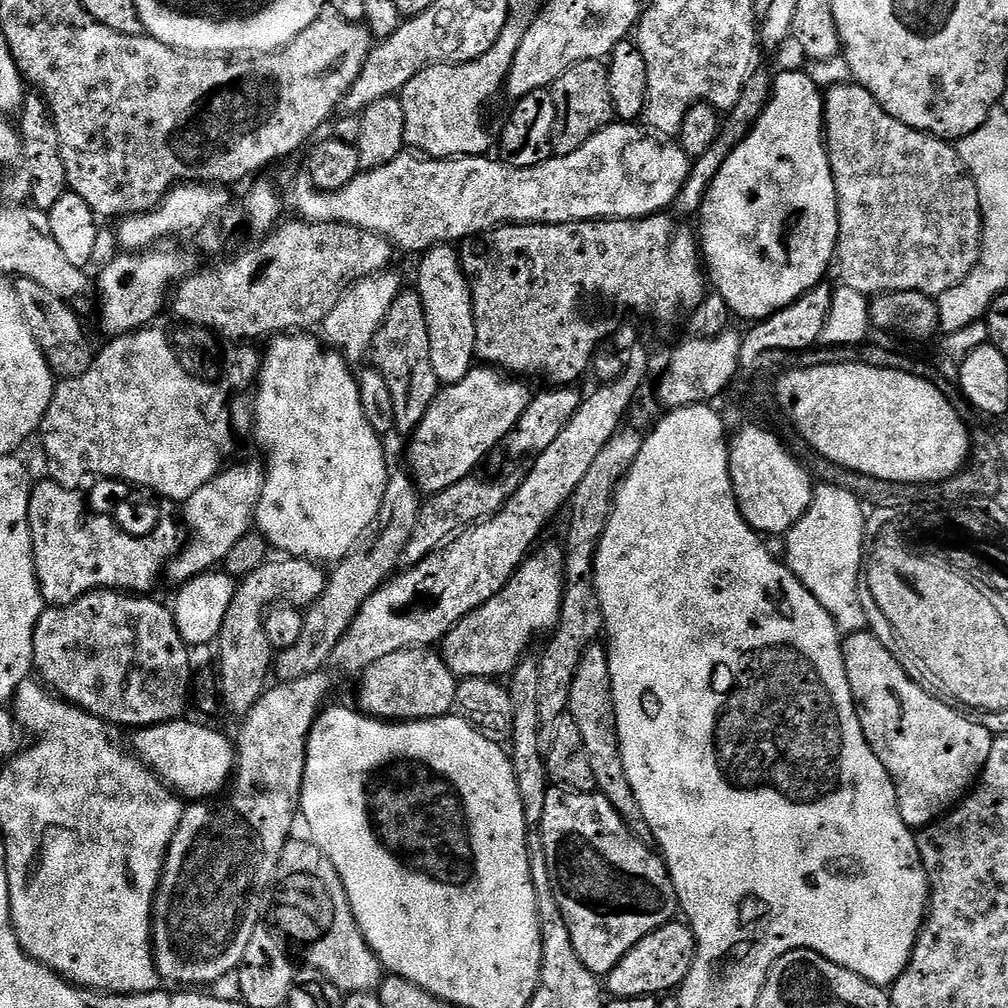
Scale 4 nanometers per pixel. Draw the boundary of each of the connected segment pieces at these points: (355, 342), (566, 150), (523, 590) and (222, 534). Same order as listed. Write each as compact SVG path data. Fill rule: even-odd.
M392 270L362 278L357 284L345 290L344 297L340 299L338 306L334 306L334 310L330 310L330 314L324 319L323 343L329 349L339 352L349 362L360 360L363 356L365 359L372 351L374 334L378 334L390 306L394 306L394 298L398 298L401 291L402 284Z
M603 59L578 62L554 85L556 95L556 135L552 138L552 151L558 156L569 156L591 138L613 123L616 116L614 102L610 98L610 74Z
M559 543L552 544L545 552L536 550L521 564L517 572L512 575L510 582L490 602L486 602L478 610L474 610L466 618L462 618L449 632L444 633L442 641L442 655L446 666L458 678L473 676L474 678L511 677L520 661L525 659L528 647L535 636L551 633L556 623L560 621L560 603L564 597L564 549Z
M259 459L249 464L225 467L206 486L202 486L190 498L183 501L186 539L182 547L166 565L166 580L173 586L190 582L195 576L219 569L226 554L247 532L253 531L256 506L264 485L264 464Z

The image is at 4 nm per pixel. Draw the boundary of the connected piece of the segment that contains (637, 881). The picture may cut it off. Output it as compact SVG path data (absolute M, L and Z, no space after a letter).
M559 786L549 787L540 827L550 866L554 898L570 926L570 938L578 958L598 978L607 977L631 948L638 946L646 934L677 919L680 899L668 873L663 855L655 847L644 845L623 818L599 792L574 792Z

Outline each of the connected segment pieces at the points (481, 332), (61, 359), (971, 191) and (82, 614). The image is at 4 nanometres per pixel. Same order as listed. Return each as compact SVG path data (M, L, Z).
M668 214L644 216L641 220L571 220L565 224L501 224L478 236L469 236L458 248L460 265L468 278L472 291L472 313L474 314L474 338L476 339L476 360L505 374L536 375L548 380L552 386L572 386L591 369L596 351L613 335L622 323L620 308L633 308L644 316L653 316L660 324L672 324L680 312L691 313L706 295L706 276L702 271L702 256L698 251L698 240L686 229L676 229Z
M17 279L15 286L27 325L30 326L34 341L45 356L53 375L56 378L73 380L86 374L94 359L94 347L92 348L91 342L88 341L88 336L84 333L84 324L76 317L73 305L58 298L58 294L50 294L46 286L38 286L38 282L33 280Z
M849 82L835 84L824 92L824 135L828 146L828 157L832 166L832 173L836 179L836 201L840 211L840 239L836 241L835 263L840 263L840 280L850 290L858 290L863 296L875 298L886 292L921 292L930 297L941 296L946 290L958 286L970 270L976 268L982 246L982 230L984 219L978 202L978 190L972 181L972 175L960 160L960 153L949 141L938 136L929 136L926 132L919 132L886 114L883 104L873 98L861 84Z
M99 588L96 592L88 592L82 598L78 598L72 604L63 606L45 607L41 617L38 618L36 629L33 632L33 662L35 675L55 695L65 699L69 704L86 710L91 716L96 716L109 726L125 724L131 730L139 730L150 724L165 724L171 720L181 719L188 708L188 691L194 688L194 675L192 676L192 656L189 645L185 644L182 634L178 634L178 626L172 617L172 609L167 603L159 604L148 594L133 594L130 592L117 592L114 588Z

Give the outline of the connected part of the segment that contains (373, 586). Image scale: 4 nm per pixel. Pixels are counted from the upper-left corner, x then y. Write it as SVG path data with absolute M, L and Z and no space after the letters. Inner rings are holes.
M393 471L386 482L386 494L382 494L382 506L378 506L378 515L374 522L362 534L362 538L340 560L335 561L333 572L329 571L322 594L314 603L308 605L304 612L302 622L302 634L294 646L290 646L285 652L279 653L274 660L274 672L281 681L293 680L294 678L306 678L306 674L314 674L321 671L332 657L334 646L343 638L344 631L350 626L350 622L358 614L358 610L380 589L381 584L389 579L401 567L402 557L406 550L406 542L410 542L410 534L414 534L414 526L420 517L421 493L418 491L411 475L407 471Z

